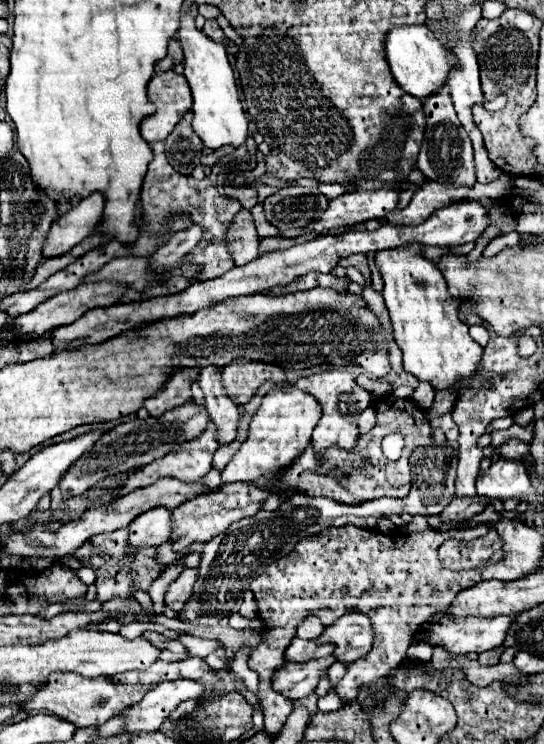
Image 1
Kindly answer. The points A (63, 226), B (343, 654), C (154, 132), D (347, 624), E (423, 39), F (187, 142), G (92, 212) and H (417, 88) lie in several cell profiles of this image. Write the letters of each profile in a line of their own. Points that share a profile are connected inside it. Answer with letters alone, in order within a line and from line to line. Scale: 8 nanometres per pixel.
A G
B D
C
E H
F

